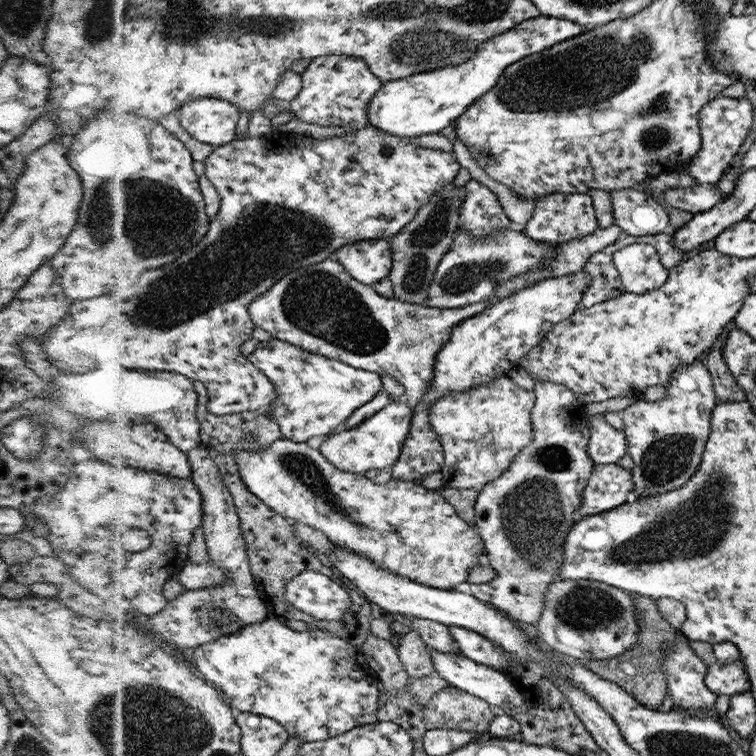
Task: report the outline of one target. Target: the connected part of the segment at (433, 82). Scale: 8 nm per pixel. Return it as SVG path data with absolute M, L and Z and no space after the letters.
M541 14L538 18L522 21L513 29L483 42L462 64L412 74L397 81L384 81L368 103L369 126L408 139L441 132L457 121L474 101L488 93L513 62L541 53L587 30L588 27L576 22Z

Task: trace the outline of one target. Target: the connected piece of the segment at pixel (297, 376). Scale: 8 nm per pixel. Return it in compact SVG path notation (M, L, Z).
M273 337L269 341L259 343L257 349L249 355L250 360L270 377L278 388L279 399L273 405L272 417L281 426L281 432L286 439L296 442L316 443L336 432L340 425L361 409L367 402L373 400L384 390L384 380L374 371L362 370L350 363L328 358L324 354L316 354L305 347Z

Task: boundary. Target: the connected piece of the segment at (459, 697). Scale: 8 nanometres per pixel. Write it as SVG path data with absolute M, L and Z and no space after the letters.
M448 685L438 691L426 704L424 708L424 724L429 732L442 729L443 731L474 732L481 736L486 736L488 734L488 726L497 712L491 704L476 695L468 694L468 692Z

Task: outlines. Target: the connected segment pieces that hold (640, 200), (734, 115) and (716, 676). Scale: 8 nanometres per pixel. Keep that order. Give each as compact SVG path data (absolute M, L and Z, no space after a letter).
M637 188L610 191L614 225L634 237L669 232L668 211L655 196Z
M723 95L714 97L701 110L701 132L704 140L701 152L685 164L686 166L680 170L679 175L692 175L702 185L718 183L725 169L729 169L734 155L740 152L744 140L748 138L752 124L754 124L752 103L746 97L730 98Z
M740 658L734 663L720 663L716 660L708 666L706 685L718 695L732 696L738 693L750 693L752 681L750 681L745 660Z

